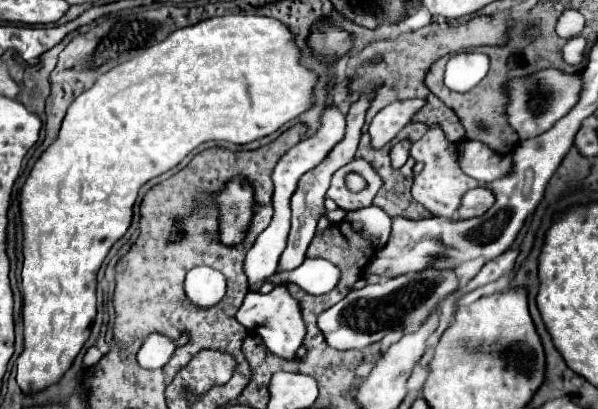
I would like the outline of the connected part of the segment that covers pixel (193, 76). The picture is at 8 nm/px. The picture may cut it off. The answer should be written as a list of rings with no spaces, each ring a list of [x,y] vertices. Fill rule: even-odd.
[[[216,16],[210,20],[202,20],[198,24],[180,28],[172,32],[166,40],[156,42],[152,46],[146,46],[138,56],[132,60],[114,66],[106,74],[102,74],[94,86],[86,92],[82,92],[68,108],[58,138],[42,152],[38,162],[34,164],[26,184],[22,186],[20,196],[20,210],[22,210],[22,224],[24,224],[24,266],[22,266],[22,296],[24,296],[24,352],[16,360],[18,368],[18,384],[24,392],[38,392],[62,378],[62,374],[72,366],[74,358],[82,350],[84,342],[90,336],[90,326],[96,316],[96,274],[102,266],[106,254],[110,248],[126,234],[132,222],[134,202],[138,198],[140,188],[180,164],[196,146],[208,142],[208,140],[226,140],[234,144],[248,144],[256,138],[268,136],[276,132],[280,126],[284,126],[288,120],[300,116],[312,106],[312,88],[316,84],[316,74],[308,72],[304,66],[300,66],[300,50],[292,44],[292,32],[278,20],[266,18],[266,16]]]

